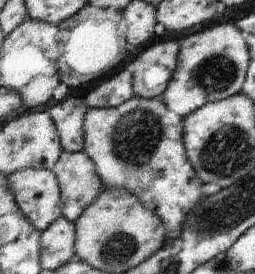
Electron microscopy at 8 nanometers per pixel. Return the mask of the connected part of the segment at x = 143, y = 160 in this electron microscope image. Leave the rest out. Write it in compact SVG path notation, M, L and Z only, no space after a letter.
M139 97L118 107L88 108L83 125L83 152L92 160L104 188L132 188L141 206L164 224L167 239L182 233L186 216L205 198L204 183L194 172L184 147L183 125L184 117L171 112L159 99Z

